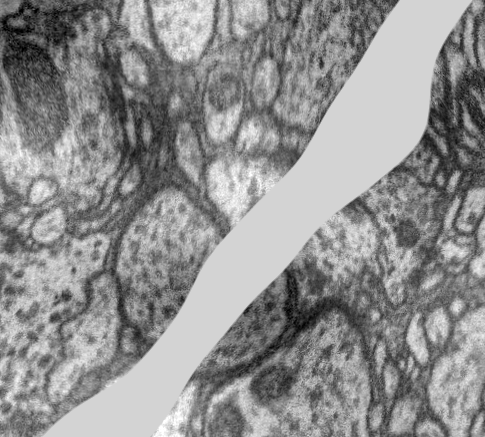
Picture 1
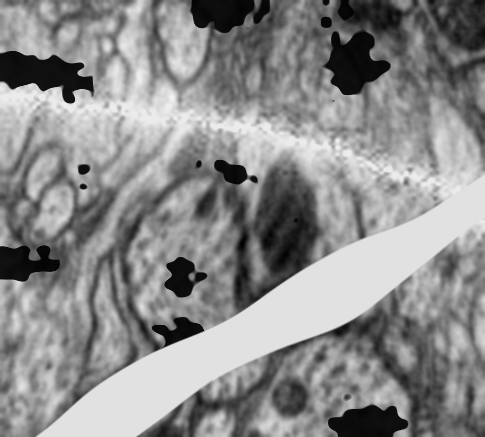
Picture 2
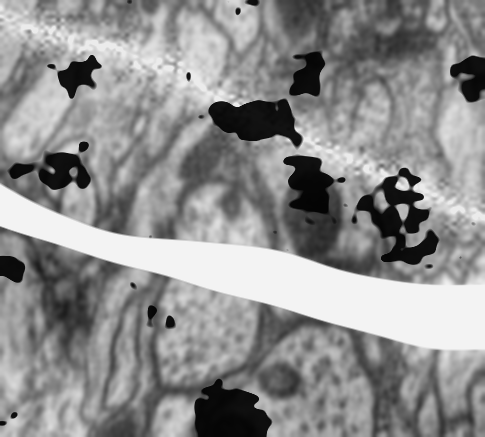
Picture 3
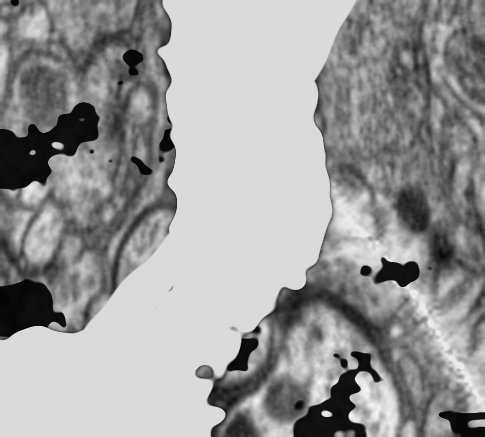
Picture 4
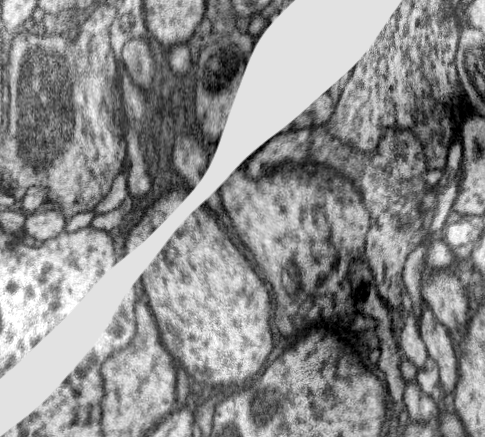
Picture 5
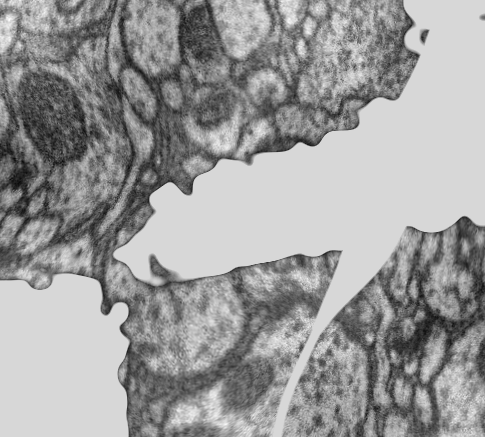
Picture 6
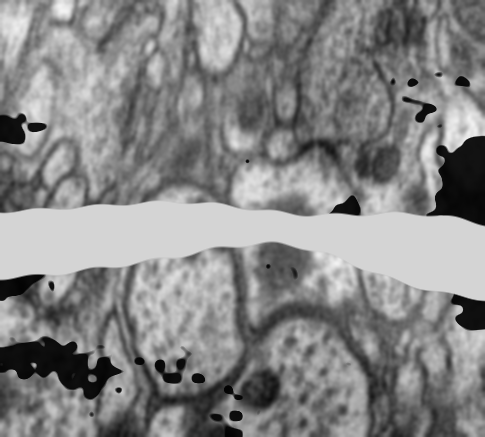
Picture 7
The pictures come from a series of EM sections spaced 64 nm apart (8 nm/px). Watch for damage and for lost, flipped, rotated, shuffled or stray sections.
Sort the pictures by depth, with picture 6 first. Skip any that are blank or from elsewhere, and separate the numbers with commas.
6, 5, 1, 4, 7, 2, 3

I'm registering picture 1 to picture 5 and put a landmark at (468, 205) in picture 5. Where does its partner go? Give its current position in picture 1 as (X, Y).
(463, 221)

